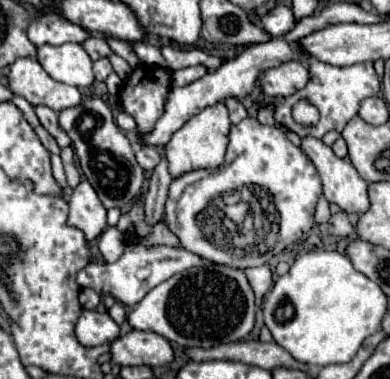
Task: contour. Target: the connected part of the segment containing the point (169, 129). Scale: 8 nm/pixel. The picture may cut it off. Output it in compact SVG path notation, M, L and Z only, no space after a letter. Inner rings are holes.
M275 39L275 43L259 43L255 47L245 49L239 57L235 57L231 61L225 61L215 73L207 73L205 77L201 77L201 79L197 79L197 81L193 81L193 83L189 83L185 87L171 89L167 93L167 99L165 99L165 109L163 109L161 117L155 121L153 131L139 133L139 143L141 145L153 145L153 147L165 147L169 143L171 135L175 131L179 131L183 127L183 123L187 123L187 119L191 119L191 115L197 115L203 107L207 107L211 103L227 99L227 95L235 95L239 99L245 97L247 93L251 93L257 77L267 67L275 67L275 65L291 61L295 57L297 57L297 53L283 39Z

